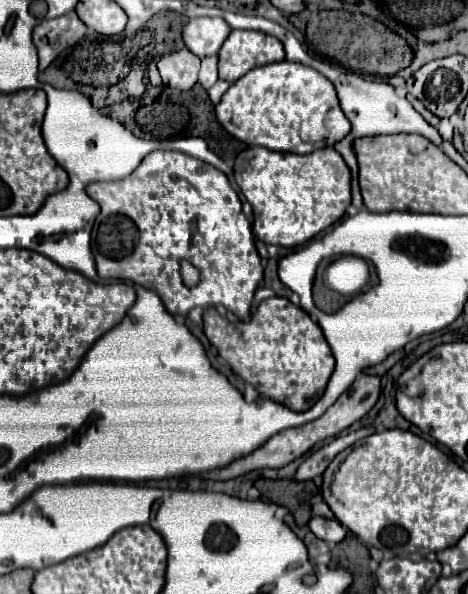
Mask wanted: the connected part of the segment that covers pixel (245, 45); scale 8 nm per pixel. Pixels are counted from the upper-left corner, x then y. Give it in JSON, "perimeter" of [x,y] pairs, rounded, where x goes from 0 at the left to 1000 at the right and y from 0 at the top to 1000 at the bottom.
{"perimeter":[[[496,51],[470,81],[470,131],[513,135],[530,118],[607,101],[607,77],[594,64],[543,51]]]}

